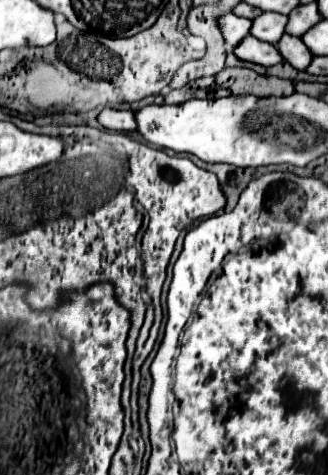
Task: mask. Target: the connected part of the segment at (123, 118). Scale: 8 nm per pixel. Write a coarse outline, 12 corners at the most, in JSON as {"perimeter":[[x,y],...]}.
{"perimeter":[[102,109],[96,119],[110,131],[134,131],[132,111]]}

